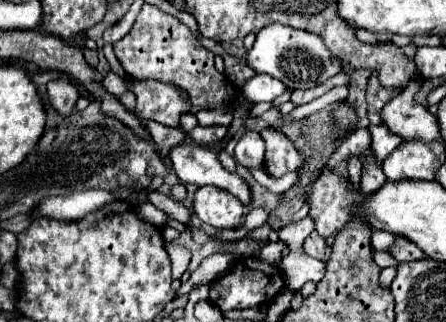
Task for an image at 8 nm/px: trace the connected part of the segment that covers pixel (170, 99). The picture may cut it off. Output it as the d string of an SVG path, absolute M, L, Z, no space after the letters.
M135 79L131 83L131 91L137 95L137 115L141 119L155 119L167 127L177 127L179 117L189 111L189 105L173 85L155 79Z

